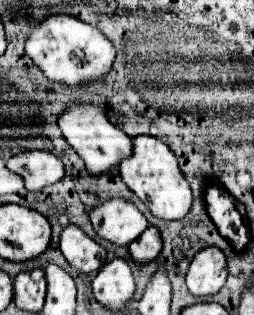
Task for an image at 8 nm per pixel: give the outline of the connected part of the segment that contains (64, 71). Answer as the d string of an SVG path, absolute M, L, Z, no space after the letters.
M51 16L45 18L27 38L27 56L35 66L49 78L67 86L81 86L105 78L111 72L115 60L113 44L97 28L71 16Z

